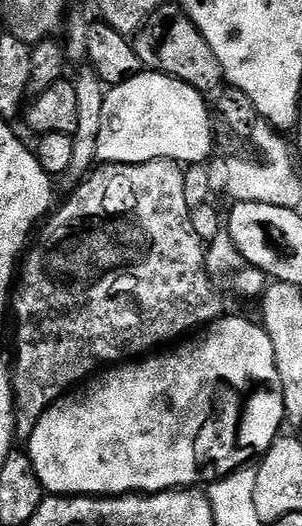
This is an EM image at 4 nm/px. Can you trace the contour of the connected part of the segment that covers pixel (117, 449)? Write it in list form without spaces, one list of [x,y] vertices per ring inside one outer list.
[[[227,317],[215,320],[204,333],[201,339],[196,339],[193,343],[181,342],[176,345],[181,347],[173,346],[168,349],[173,351],[152,353],[139,361],[125,361],[101,370],[95,377],[89,378],[83,385],[77,386],[71,393],[48,407],[46,413],[42,413],[34,433],[26,441],[26,453],[32,459],[34,469],[38,473],[38,481],[44,486],[45,492],[56,497],[115,497],[133,493],[188,489],[199,484],[196,483],[199,479],[207,477],[208,467],[204,463],[209,463],[212,467],[231,468],[232,451],[240,462],[237,464],[240,465],[251,464],[248,462],[252,458],[255,460],[266,454],[286,423],[284,406],[278,401],[278,391],[273,386],[278,384],[278,365],[274,365],[274,345],[270,345],[270,337],[259,322],[251,323],[248,319],[227,319]]]

